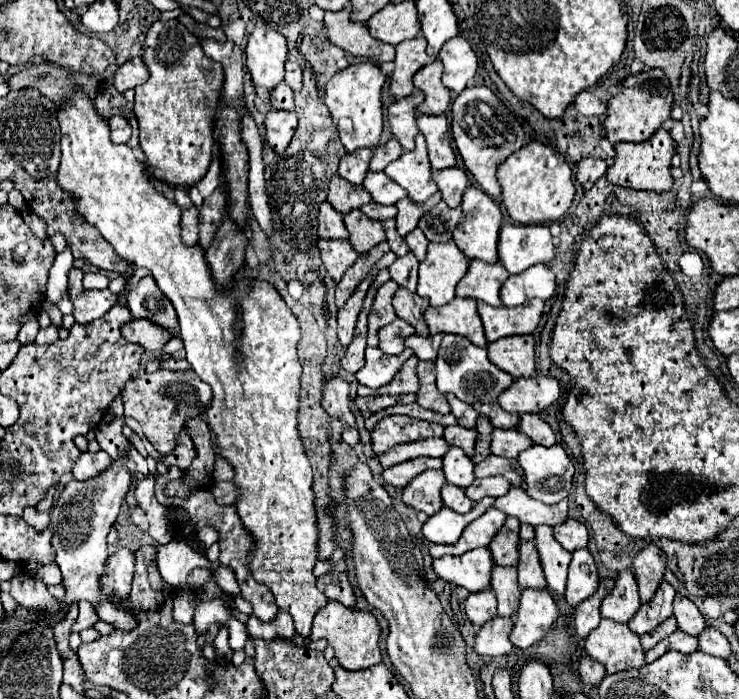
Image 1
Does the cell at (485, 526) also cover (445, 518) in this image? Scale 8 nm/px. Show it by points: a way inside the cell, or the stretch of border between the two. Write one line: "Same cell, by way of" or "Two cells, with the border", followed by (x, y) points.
Two cells, with the border (430, 543), (455, 544), (471, 522), (478, 520), (489, 508), (493, 507)

